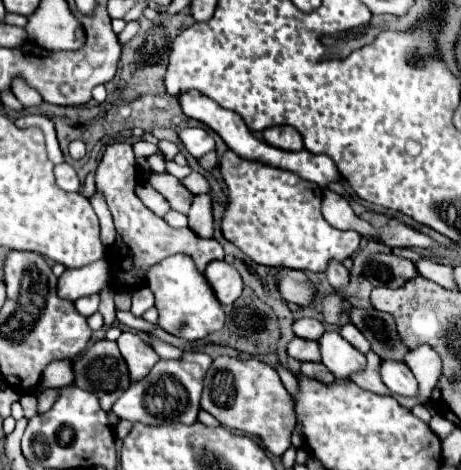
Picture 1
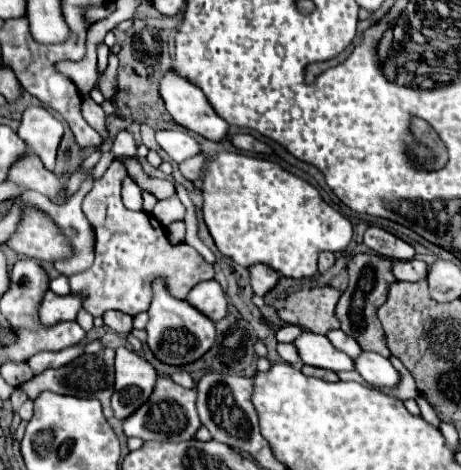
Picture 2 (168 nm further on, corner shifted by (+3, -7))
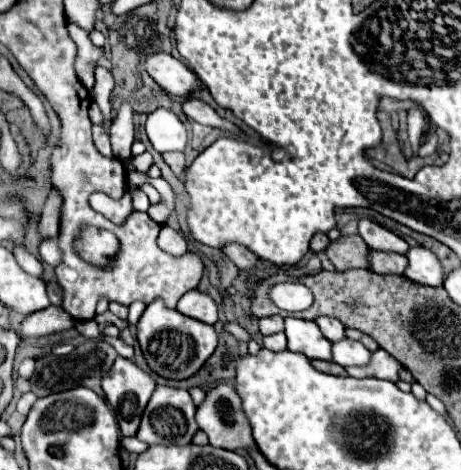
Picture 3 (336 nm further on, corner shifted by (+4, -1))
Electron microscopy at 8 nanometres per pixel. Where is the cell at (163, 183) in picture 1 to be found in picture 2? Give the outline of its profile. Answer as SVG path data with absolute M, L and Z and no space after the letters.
M176 221L176 223L172 223L170 227L166 227L166 235L168 235L168 241L170 241L172 245L184 243L184 233L186 233L184 221Z

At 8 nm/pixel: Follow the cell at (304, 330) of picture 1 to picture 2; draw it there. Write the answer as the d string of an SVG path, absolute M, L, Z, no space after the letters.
M286 325L286 327L282 327L282 329L276 331L276 339L278 339L280 343L292 343L300 333L302 333L300 327L296 327L296 325Z

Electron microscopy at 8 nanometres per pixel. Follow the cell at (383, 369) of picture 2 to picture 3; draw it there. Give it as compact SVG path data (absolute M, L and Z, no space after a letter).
M341 339L341 341L333 343L333 361L343 367L367 365L369 357L371 357L371 351L365 349L365 345L361 345L359 341Z

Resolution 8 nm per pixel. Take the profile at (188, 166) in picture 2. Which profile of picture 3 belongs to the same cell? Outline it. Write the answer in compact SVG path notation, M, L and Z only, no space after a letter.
M165 153L163 159L177 175L185 173L185 153Z

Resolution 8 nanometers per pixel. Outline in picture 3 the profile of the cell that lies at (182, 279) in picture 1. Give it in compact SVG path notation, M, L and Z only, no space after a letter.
M161 299L147 305L137 323L137 339L149 367L167 379L187 379L207 361L217 347L217 333L213 325L185 317L175 309L167 309Z

